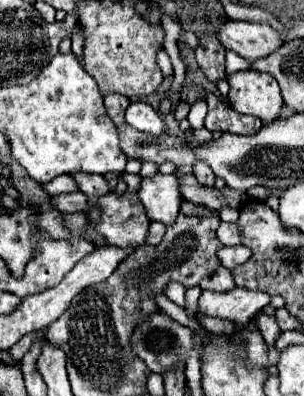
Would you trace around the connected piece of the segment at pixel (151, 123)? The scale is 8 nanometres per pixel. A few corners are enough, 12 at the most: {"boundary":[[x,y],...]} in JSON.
{"boundary":[[132,102],[126,122],[142,132],[160,136],[166,124],[146,102]]}

